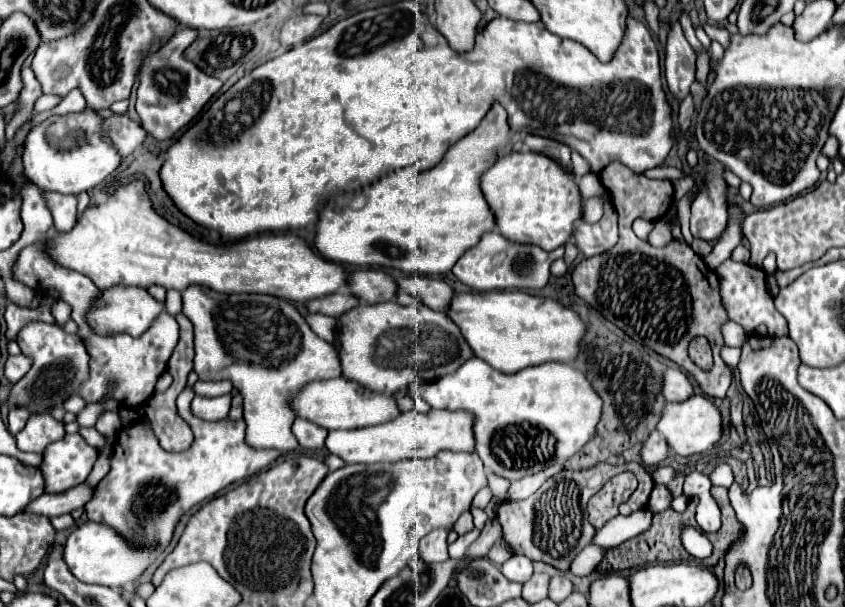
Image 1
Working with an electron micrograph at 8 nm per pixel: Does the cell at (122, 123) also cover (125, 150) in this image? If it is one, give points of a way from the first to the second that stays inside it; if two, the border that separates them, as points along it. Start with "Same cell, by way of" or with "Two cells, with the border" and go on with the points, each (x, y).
Same cell, by way of (129, 137)

